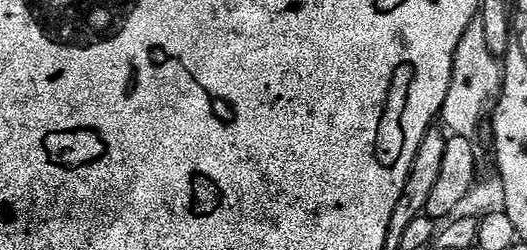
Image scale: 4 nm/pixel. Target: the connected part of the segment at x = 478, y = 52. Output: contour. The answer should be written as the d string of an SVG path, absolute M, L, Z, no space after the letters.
M480 19L472 20L466 34L462 34L462 42L458 42L458 50L452 56L450 94L446 94L446 102L439 115L442 124L444 120L443 127L453 136L475 137L476 131L483 126L484 119L485 124L489 119L489 109L497 102L503 78L501 57L495 56L490 50Z

